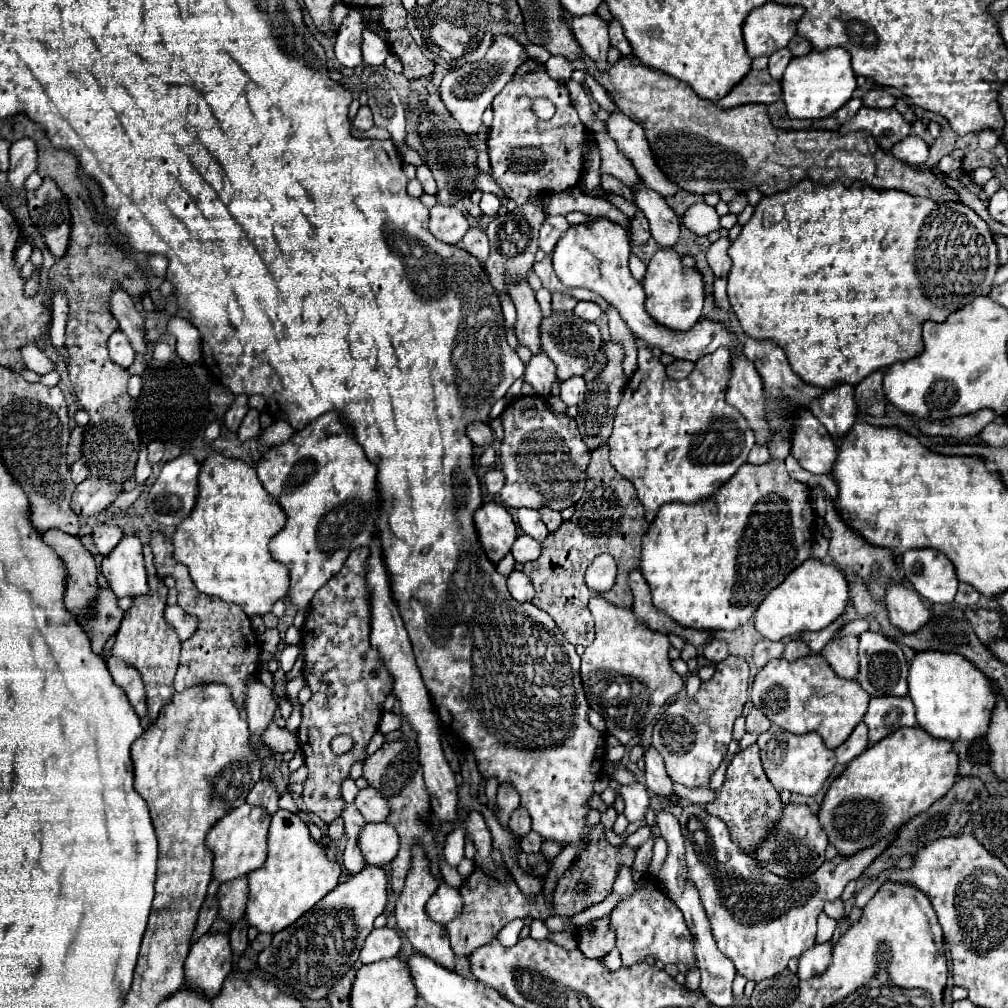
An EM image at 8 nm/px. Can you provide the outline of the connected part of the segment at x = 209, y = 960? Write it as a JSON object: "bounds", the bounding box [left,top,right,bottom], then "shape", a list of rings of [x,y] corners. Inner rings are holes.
{"bounds":[184,935,234,999],"shape":[[[202,935],[192,945],[184,963],[186,987],[196,993],[204,993],[202,997],[214,999],[220,993],[226,975],[232,971],[232,961],[234,957],[230,951],[228,935]]]}

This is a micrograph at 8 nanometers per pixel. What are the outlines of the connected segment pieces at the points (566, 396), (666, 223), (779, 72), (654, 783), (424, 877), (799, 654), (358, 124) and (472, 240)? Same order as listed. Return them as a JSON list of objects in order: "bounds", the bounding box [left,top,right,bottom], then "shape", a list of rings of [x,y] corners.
[{"bounds":[560,377,586,407],"shape":[[[582,377],[576,379],[568,379],[560,383],[560,399],[570,407],[570,405],[578,405],[584,401],[586,397],[586,383]]]},{"bounds":[632,185,680,249],"shape":[[[642,185],[640,189],[632,189],[636,197],[636,205],[644,211],[646,219],[650,221],[650,231],[654,241],[662,249],[674,249],[680,241],[680,219],[668,207],[662,195]]]},{"bounds":[768,47,792,81],"shape":[[[786,47],[778,49],[774,55],[770,55],[770,59],[768,59],[768,71],[770,71],[772,79],[776,79],[776,81],[782,79],[784,69],[790,63],[790,59],[792,59],[792,53]]]},{"bounds":[644,747,678,799],"shape":[[[650,747],[650,751],[646,751],[646,755],[644,755],[644,761],[646,761],[646,785],[654,793],[664,795],[666,799],[676,799],[678,795],[674,793],[672,781],[664,769],[664,761],[658,755],[658,751]]]},{"bounds":[394,845,456,971],"shape":[[[416,845],[414,847],[414,859],[412,859],[412,869],[406,877],[406,885],[402,889],[402,895],[396,903],[396,911],[394,911],[394,917],[396,917],[396,923],[398,923],[398,929],[402,929],[402,933],[406,935],[406,939],[412,943],[412,947],[422,953],[424,957],[432,959],[434,963],[442,965],[444,969],[448,971],[456,971],[454,967],[454,953],[450,949],[450,941],[448,941],[448,933],[446,933],[446,927],[440,925],[440,923],[434,923],[426,911],[424,911],[424,905],[426,901],[432,897],[432,893],[438,889],[440,883],[436,883],[436,879],[430,877],[430,871],[428,871],[428,859],[424,861],[424,851]]]},{"bounds":[784,641,810,661],"shape":[[[790,641],[786,645],[786,651],[784,651],[784,659],[786,661],[796,661],[796,659],[802,659],[806,655],[810,655],[810,649],[808,649],[806,643],[802,643],[802,641]]]},{"bounds":[354,105,374,131],"shape":[[[362,105],[362,107],[358,109],[356,117],[354,117],[354,127],[356,127],[356,129],[366,131],[366,129],[370,129],[372,125],[374,125],[374,123],[372,123],[372,113],[370,113],[370,107],[368,107],[368,105]]]},{"bounds":[462,229,488,261],"shape":[[[470,229],[468,235],[464,235],[462,239],[462,249],[466,249],[482,261],[488,255],[488,237],[480,229]]]}]

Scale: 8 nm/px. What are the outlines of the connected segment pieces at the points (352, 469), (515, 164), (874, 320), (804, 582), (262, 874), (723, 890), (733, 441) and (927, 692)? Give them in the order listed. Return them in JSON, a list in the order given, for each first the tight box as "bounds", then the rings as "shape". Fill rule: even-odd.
[{"bounds":[256,413,378,611],"shape":[[[328,413],[294,433],[286,443],[272,447],[256,471],[264,489],[286,513],[286,527],[270,539],[268,547],[272,557],[288,569],[288,597],[300,611],[340,571],[350,551],[372,539],[378,515],[376,467],[352,439],[340,415]]]},{"bounds":[488,59,584,205],"shape":[[[528,59],[518,67],[514,77],[506,83],[506,87],[494,97],[494,121],[488,133],[488,151],[490,151],[490,169],[492,179],[500,185],[500,189],[514,199],[518,205],[526,203],[532,193],[540,191],[564,191],[574,187],[580,181],[582,167],[580,167],[580,139],[584,139],[584,125],[570,101],[566,83],[554,81],[542,63]],[[536,99],[550,99],[556,105],[556,113],[550,121],[542,121],[536,117],[532,105]]]},{"bounds":[728,181,1000,389],"shape":[[[802,181],[796,187],[790,187],[784,193],[776,193],[774,197],[762,197],[762,201],[756,205],[752,219],[742,227],[736,241],[732,241],[728,255],[732,259],[732,269],[728,273],[728,299],[732,305],[732,311],[736,313],[744,333],[752,339],[774,339],[788,355],[792,369],[796,375],[800,375],[806,383],[828,389],[836,383],[850,383],[856,385],[870,373],[882,367],[890,367],[898,361],[908,361],[916,357],[922,351],[922,323],[924,321],[944,321],[952,311],[958,311],[960,307],[972,303],[978,295],[986,295],[992,289],[994,275],[1000,267],[998,263],[998,247],[994,243],[994,237],[988,229],[988,225],[964,203],[956,201],[934,201],[926,197],[914,197],[910,193],[898,191],[898,189],[872,189],[872,187],[860,187],[860,185],[812,185],[810,181]],[[768,205],[784,205],[786,213],[780,223],[774,223],[772,227],[762,225],[762,213]]]},{"bounds":[754,559,850,641],"shape":[[[808,559],[762,601],[760,611],[756,611],[754,615],[754,625],[762,633],[762,637],[770,641],[780,641],[800,631],[820,631],[844,613],[848,601],[850,589],[844,573],[836,565]]]},{"bounds":[246,809,342,933],"shape":[[[278,809],[268,829],[266,863],[248,875],[246,921],[260,933],[278,933],[312,909],[328,891],[338,885],[342,867],[326,857],[322,845],[314,845],[306,823],[292,811]]]},{"bounds":[680,805,892,983],"shape":[[[688,805],[680,815],[680,825],[686,839],[688,879],[700,893],[716,945],[736,965],[738,975],[756,983],[782,973],[790,959],[800,959],[804,951],[814,947],[816,919],[822,913],[824,903],[836,901],[846,883],[858,879],[864,867],[868,867],[868,863],[872,863],[872,859],[876,859],[876,855],[892,841],[884,839],[880,847],[870,847],[850,859],[838,855],[808,877],[786,879],[770,873],[756,859],[740,853],[730,841],[728,827],[720,819],[708,815],[700,805]]]},{"bounds":[608,347,754,511],"shape":[[[648,347],[638,349],[638,371],[630,377],[622,401],[616,409],[614,431],[608,439],[610,461],[620,475],[636,487],[638,499],[646,511],[658,511],[664,503],[700,503],[712,497],[744,463],[754,447],[754,435],[746,419],[726,403],[730,381],[730,351],[726,347],[702,355],[694,361],[694,371],[688,379],[672,381],[664,375],[664,365]]]},{"bounds":[908,651,1000,741],"shape":[[[920,651],[910,663],[908,673],[908,697],[914,701],[918,725],[936,739],[946,741],[976,741],[986,737],[992,711],[1000,701],[998,685],[984,677],[968,659],[956,653],[938,653],[938,651]]]}]

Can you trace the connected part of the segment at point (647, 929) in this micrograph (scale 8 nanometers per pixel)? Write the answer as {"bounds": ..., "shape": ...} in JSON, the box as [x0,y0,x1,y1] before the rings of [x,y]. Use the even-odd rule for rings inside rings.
{"bounds":[610,865,696,969],"shape":[[[622,865],[612,887],[612,895],[618,895],[620,901],[610,913],[610,929],[616,933],[616,947],[622,955],[622,965],[630,967],[652,957],[662,963],[674,963],[692,969],[696,965],[694,937],[684,921],[682,911],[662,893],[660,887],[656,887],[652,879],[644,879],[640,889],[634,885],[632,869]]]}

